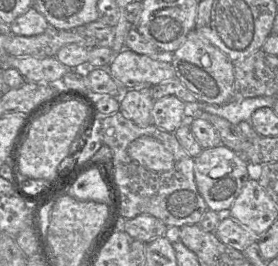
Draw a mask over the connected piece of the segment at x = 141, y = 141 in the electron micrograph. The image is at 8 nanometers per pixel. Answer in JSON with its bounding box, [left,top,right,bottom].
[128,136,173,172]

